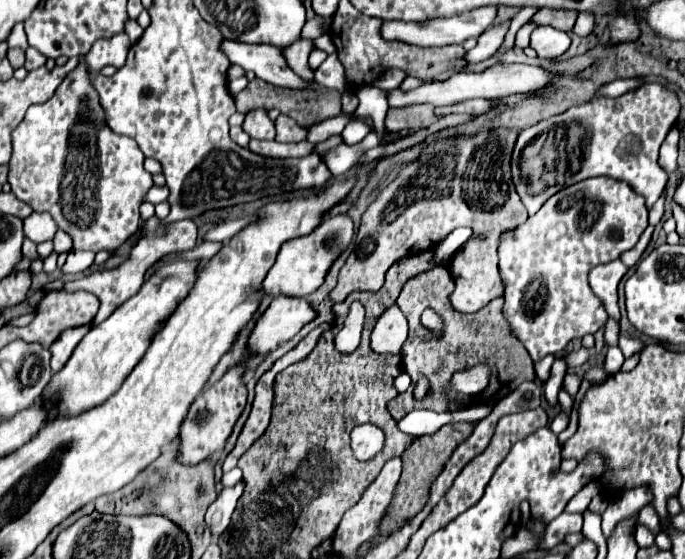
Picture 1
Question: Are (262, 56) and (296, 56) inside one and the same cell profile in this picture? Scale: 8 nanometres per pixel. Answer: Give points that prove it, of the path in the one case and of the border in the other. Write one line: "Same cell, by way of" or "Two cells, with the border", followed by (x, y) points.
Two cells, with the border (285, 49), (285, 56), (287, 63), (289, 64), (289, 67), (297, 75), (299, 75), (301, 79), (313, 81)

